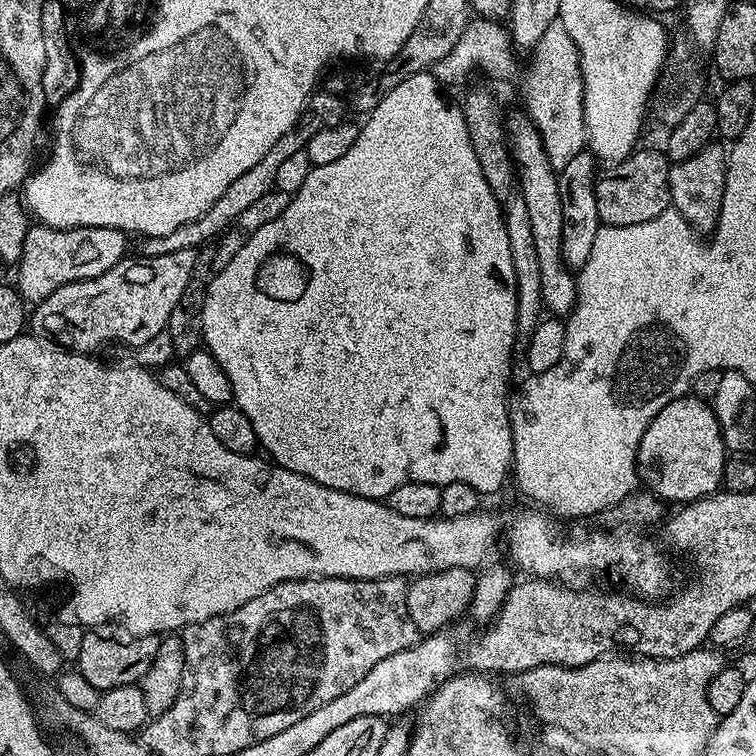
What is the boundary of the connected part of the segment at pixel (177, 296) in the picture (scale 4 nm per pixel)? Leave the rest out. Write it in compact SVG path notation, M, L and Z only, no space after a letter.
M197 249L174 250L174 254L161 256L137 255L137 260L125 258L106 274L92 280L70 282L50 298L39 301L31 309L30 320L41 324L47 335L62 348L85 354L95 353L95 348L108 344L111 340L121 340L124 344L139 346L150 342L160 332L169 327L168 319L180 304L192 271L196 268Z

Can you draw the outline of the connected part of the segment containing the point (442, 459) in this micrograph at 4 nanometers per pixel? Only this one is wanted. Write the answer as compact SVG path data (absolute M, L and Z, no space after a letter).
M431 71L419 72L402 82L392 84L389 89L385 96L381 95L377 99L375 110L367 113L365 120L368 121L359 125L360 133L358 138L354 138L354 146L350 146L350 150L346 150L346 154L342 154L342 158L337 158L335 162L329 162L327 166L313 166L310 174L306 174L306 182L302 182L302 186L291 197L286 210L283 210L278 218L266 222L258 229L238 250L238 254L234 254L234 258L226 263L225 268L212 276L214 278L209 282L208 289L204 292L204 305L200 308L200 328L204 331L203 347L218 362L218 366L222 366L222 370L226 370L226 378L230 378L235 407L240 408L242 414L246 414L246 418L250 418L250 426L254 426L254 434L259 447L265 448L269 452L265 453L281 468L310 478L327 488L342 490L346 494L378 501L383 501L391 492L398 490L398 486L411 480L441 486L450 482L466 482L466 486L474 486L474 490L478 490L481 494L496 492L503 486L507 476L509 479L512 472L512 427L510 426L508 402L510 389L513 387L512 347L518 343L516 335L518 294L514 278L514 258L510 258L510 238L506 238L502 204L490 190L486 178L482 178L482 166L478 166L474 146L470 146L470 130L466 130L463 107L459 103L451 104L444 97L445 89L435 75Z

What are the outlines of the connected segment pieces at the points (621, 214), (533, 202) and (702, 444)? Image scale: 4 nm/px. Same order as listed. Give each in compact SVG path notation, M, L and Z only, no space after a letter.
M644 148L633 151L627 160L621 160L596 182L598 218L604 226L634 226L658 218L668 207L668 169L670 161L663 151Z
M520 114L517 120L507 121L506 132L510 137L514 172L518 177L518 195L524 199L526 210L530 213L530 231L534 234L538 266L542 270L540 293L544 296L544 308L564 318L576 304L576 276L562 258L562 194L558 194L558 172L550 158L546 158L540 132L527 115Z
M685 394L676 400L671 400L650 422L646 434L642 434L640 449L636 455L638 476L643 487L653 496L665 501L673 500L676 506L691 504L710 496L717 491L724 482L724 462L726 449L724 439L718 426L716 411L707 400L700 400L694 395Z

